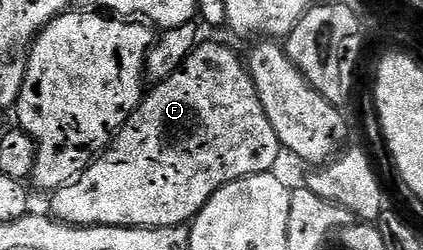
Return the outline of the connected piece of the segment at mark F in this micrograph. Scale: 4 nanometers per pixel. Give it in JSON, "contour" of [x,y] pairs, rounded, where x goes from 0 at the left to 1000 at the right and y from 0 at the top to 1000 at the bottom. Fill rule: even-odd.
{"contour":[[[480,164],[416,276],[414,292],[400,304],[395,320],[381,320],[364,336],[340,376],[338,408],[329,416],[329,432],[300,472],[296,500],[262,560],[262,576],[239,616],[225,624],[225,636],[194,684],[187,712],[173,732],[156,732],[147,756],[118,784],[121,832],[116,832],[116,844],[137,888],[180,908],[430,908],[449,896],[470,856],[470,840],[532,740],[591,700],[634,696],[648,672],[641,664],[657,644],[660,620],[664,624],[660,552],[645,516],[645,500],[636,500],[636,484],[626,468],[617,388],[598,340],[593,288],[586,284],[582,248],[570,232],[570,220],[565,236],[563,212],[551,192],[534,188],[527,172],[485,172]]]}

